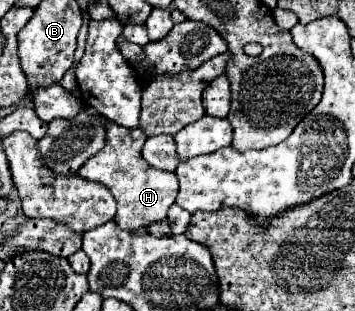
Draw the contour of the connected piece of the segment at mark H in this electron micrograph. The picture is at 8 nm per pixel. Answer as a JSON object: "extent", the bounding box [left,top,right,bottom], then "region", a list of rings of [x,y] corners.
{"extent":[78,122,178,230],"region":[[[110,122],[106,132],[108,132],[106,146],[94,158],[90,158],[82,166],[82,170],[78,170],[78,174],[82,174],[82,178],[86,180],[104,184],[112,192],[112,196],[118,202],[118,212],[114,222],[122,230],[136,230],[140,226],[150,226],[152,222],[164,220],[168,208],[176,200],[176,192],[178,192],[176,174],[156,170],[142,158],[142,146],[146,142],[146,134],[140,128],[128,130],[124,126]]]}

